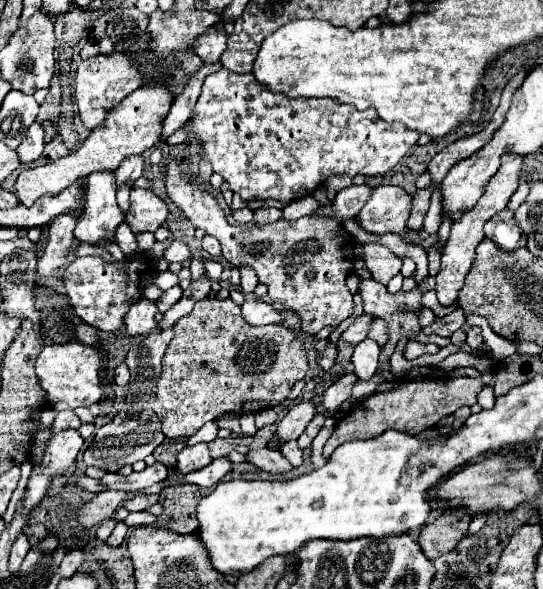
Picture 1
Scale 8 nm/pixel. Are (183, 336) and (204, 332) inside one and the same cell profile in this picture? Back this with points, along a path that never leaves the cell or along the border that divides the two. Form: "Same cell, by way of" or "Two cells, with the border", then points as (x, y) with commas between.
Same cell, by way of (193, 336)

